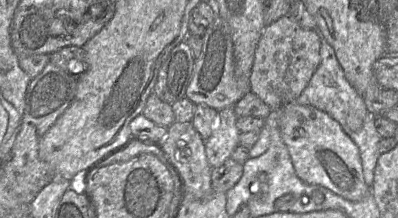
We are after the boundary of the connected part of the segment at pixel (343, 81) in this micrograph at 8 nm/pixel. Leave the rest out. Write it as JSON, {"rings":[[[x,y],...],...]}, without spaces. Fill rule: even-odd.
{"rings":[[[318,27],[314,29],[321,41],[321,62],[312,75],[309,83],[296,99],[296,103],[309,105],[326,112],[342,126],[345,133],[359,148],[363,174],[366,183],[371,187],[375,167],[380,156],[378,150],[382,137],[375,128],[376,115],[367,109],[364,98],[356,91],[345,77],[344,71],[336,57],[334,49],[327,43],[323,33]]]}

